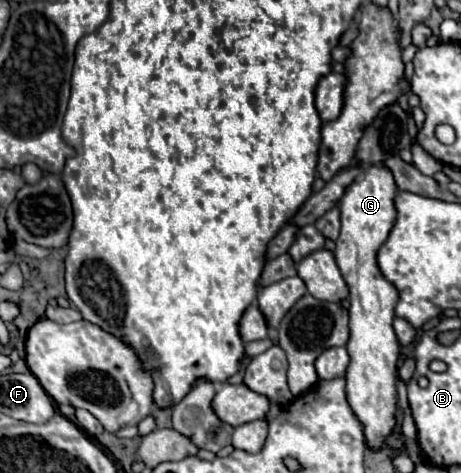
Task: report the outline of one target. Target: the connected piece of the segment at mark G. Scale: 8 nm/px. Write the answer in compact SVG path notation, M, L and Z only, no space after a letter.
M369 166L363 174L361 180L355 180L343 194L339 210L341 210L341 234L337 238L337 248L335 248L335 260L337 266L349 286L349 300L351 300L351 308L349 308L349 328L351 328L351 338L347 342L347 352L351 356L351 364L347 368L345 374L345 392L347 392L347 402L353 410L353 414L359 418L359 422L363 424L363 434L365 434L365 446L371 450L381 450L387 448L387 438L395 432L397 428L397 360L399 360L399 342L397 336L393 332L393 318L395 318L395 304L399 300L397 288L387 282L383 278L383 274L377 268L377 250L383 246L383 242L387 240L393 224L395 224L395 216L397 216L397 208L395 208L395 194L397 194L397 184L393 178L393 172L387 166Z

